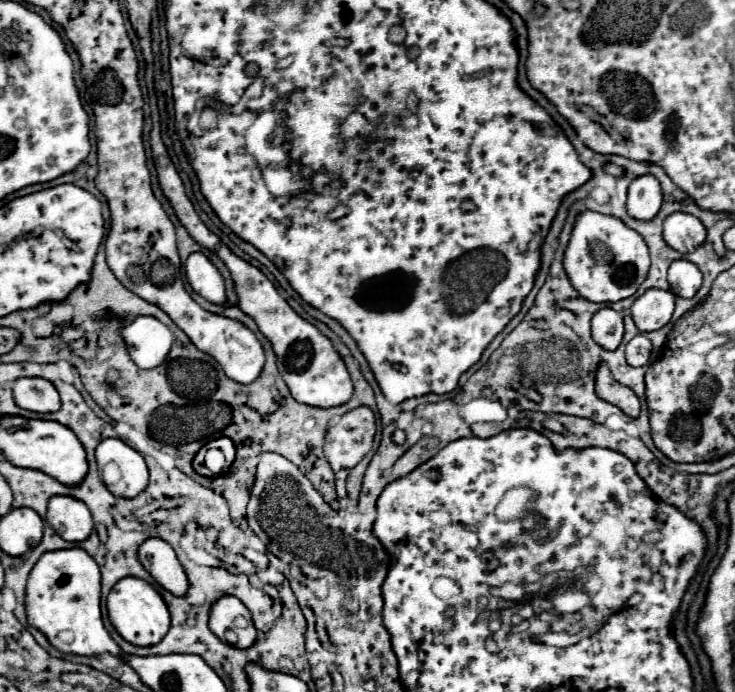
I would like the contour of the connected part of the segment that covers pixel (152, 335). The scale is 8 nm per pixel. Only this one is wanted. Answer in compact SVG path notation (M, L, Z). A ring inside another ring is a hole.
M138 316L120 328L128 354L138 368L156 368L164 362L174 342L172 332L154 316Z

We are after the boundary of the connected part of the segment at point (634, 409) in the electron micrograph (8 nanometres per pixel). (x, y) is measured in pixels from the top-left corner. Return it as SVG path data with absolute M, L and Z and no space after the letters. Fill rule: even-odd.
M604 362L600 364L600 368L596 372L596 394L602 400L618 406L630 418L638 418L640 416L640 400L638 400L638 396L630 388L622 386L620 382L616 382Z

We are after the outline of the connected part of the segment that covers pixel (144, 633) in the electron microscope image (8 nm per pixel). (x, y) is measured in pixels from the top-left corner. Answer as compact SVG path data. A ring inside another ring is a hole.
M132 576L122 578L108 594L106 606L108 606L108 616L112 626L130 644L154 646L166 636L170 628L170 612L164 598L142 578L132 578Z

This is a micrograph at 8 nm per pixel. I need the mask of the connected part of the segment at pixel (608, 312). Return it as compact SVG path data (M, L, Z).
M602 308L592 318L592 338L604 350L616 350L624 336L622 316L612 308Z

